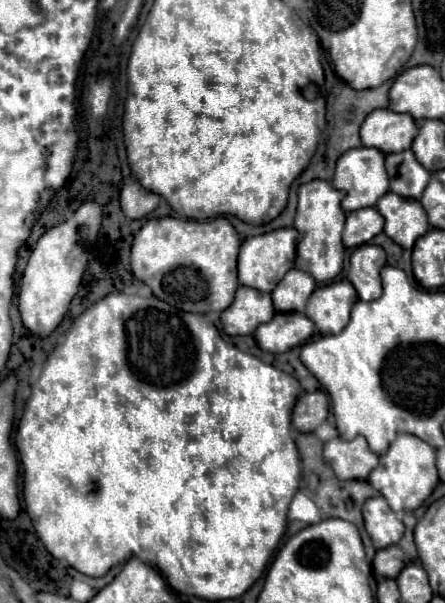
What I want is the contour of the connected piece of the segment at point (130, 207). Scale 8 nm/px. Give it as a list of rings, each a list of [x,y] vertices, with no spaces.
[[[131,179],[121,189],[121,209],[129,219],[141,219],[159,205],[159,195],[145,189],[137,179]]]

